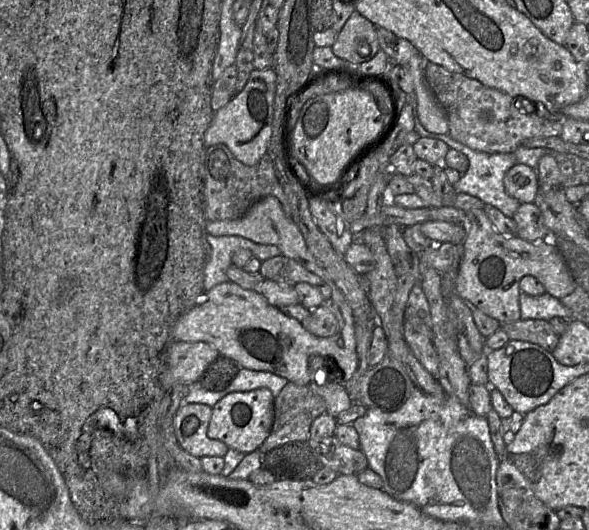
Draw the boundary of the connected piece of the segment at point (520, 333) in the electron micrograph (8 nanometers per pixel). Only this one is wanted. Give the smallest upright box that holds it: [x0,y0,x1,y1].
[502,319,559,353]

